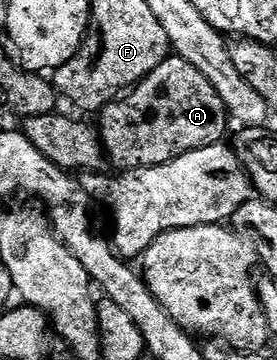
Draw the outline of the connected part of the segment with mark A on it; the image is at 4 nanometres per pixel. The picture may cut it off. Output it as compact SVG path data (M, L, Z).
M176 57L162 61L142 83L101 108L99 118L101 146L105 148L106 156L112 162L114 159L121 169L154 167L167 161L175 161L175 157L183 157L183 153L222 142L226 138L225 130L231 126L229 112L225 110L223 97L215 93L215 85L211 85L211 81L207 81L207 77L203 77L203 73L195 69L195 65Z

